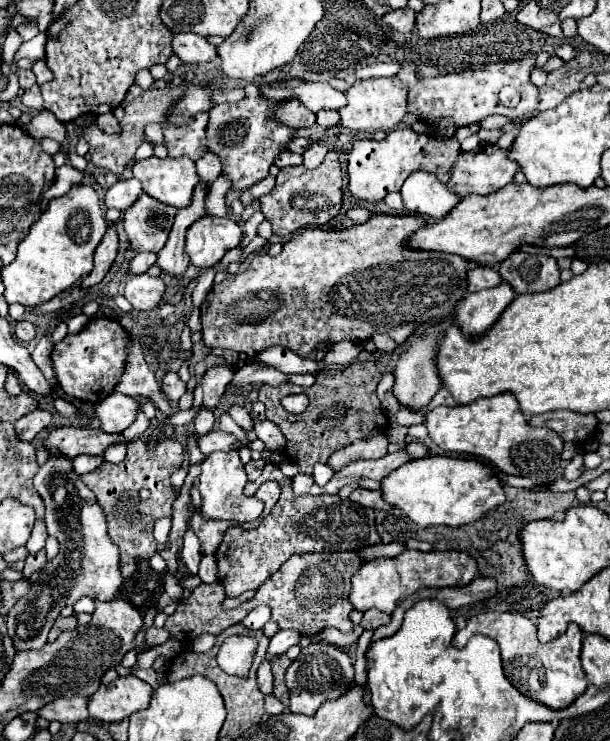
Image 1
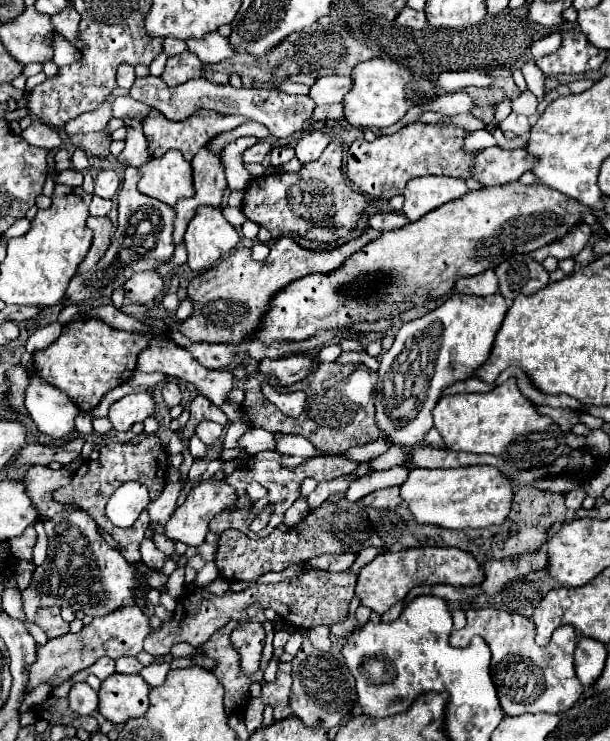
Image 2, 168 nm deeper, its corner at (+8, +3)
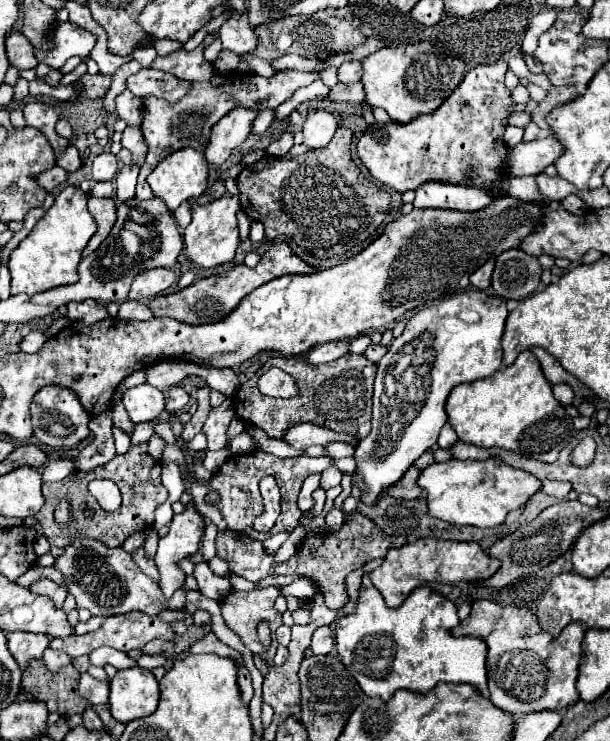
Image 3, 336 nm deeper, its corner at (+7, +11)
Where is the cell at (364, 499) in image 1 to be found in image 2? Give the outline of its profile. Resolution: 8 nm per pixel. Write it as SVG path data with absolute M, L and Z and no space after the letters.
M399 485L395 487L387 487L387 489L379 489L367 497L361 499L365 505L369 507L379 507L379 509L387 509L387 507L397 507L403 499L399 497Z

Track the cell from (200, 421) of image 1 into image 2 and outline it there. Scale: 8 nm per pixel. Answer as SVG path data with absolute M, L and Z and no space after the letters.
M201 421L197 427L197 437L205 443L205 445L213 445L219 437L221 437L223 427L213 423L213 421Z

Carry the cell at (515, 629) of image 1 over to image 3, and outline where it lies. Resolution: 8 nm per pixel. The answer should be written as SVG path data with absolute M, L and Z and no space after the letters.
M474 601L466 625L464 621L456 625L452 635L470 635L486 641L490 701L512 717L522 717L524 713L540 709L558 711L580 699L576 691L578 661L582 653L580 643L584 637L580 623L566 625L558 639L550 639L532 611L514 605L502 607L492 601Z

